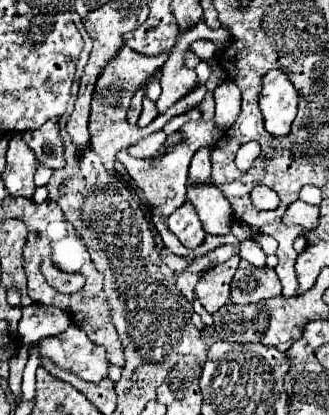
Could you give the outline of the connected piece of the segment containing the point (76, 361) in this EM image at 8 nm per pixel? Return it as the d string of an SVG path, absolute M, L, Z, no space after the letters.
M74 324L58 336L42 338L38 344L46 358L56 362L60 368L78 374L86 382L98 384L108 376L110 362L106 348L90 342L88 336Z

